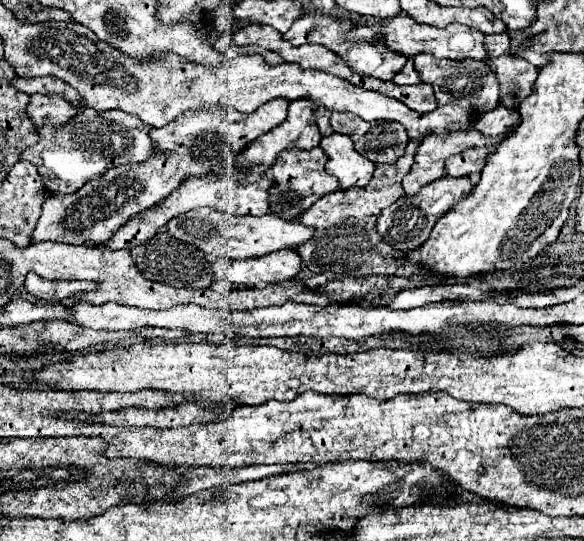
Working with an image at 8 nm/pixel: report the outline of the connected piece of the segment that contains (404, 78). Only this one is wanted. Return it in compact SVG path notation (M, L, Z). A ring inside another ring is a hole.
M407 60L407 64L401 68L401 72L397 72L393 76L393 82L395 84L419 84L421 82L419 76L417 76L417 72L415 72L415 68L413 68L411 60Z

